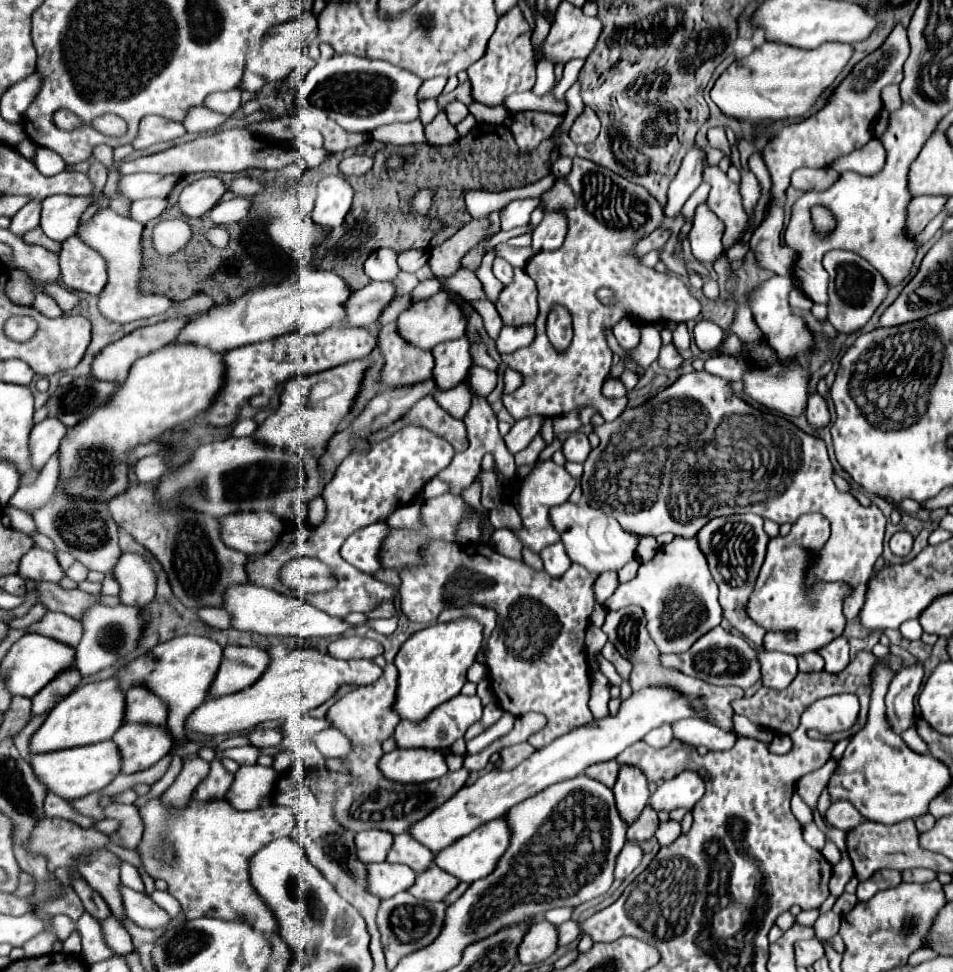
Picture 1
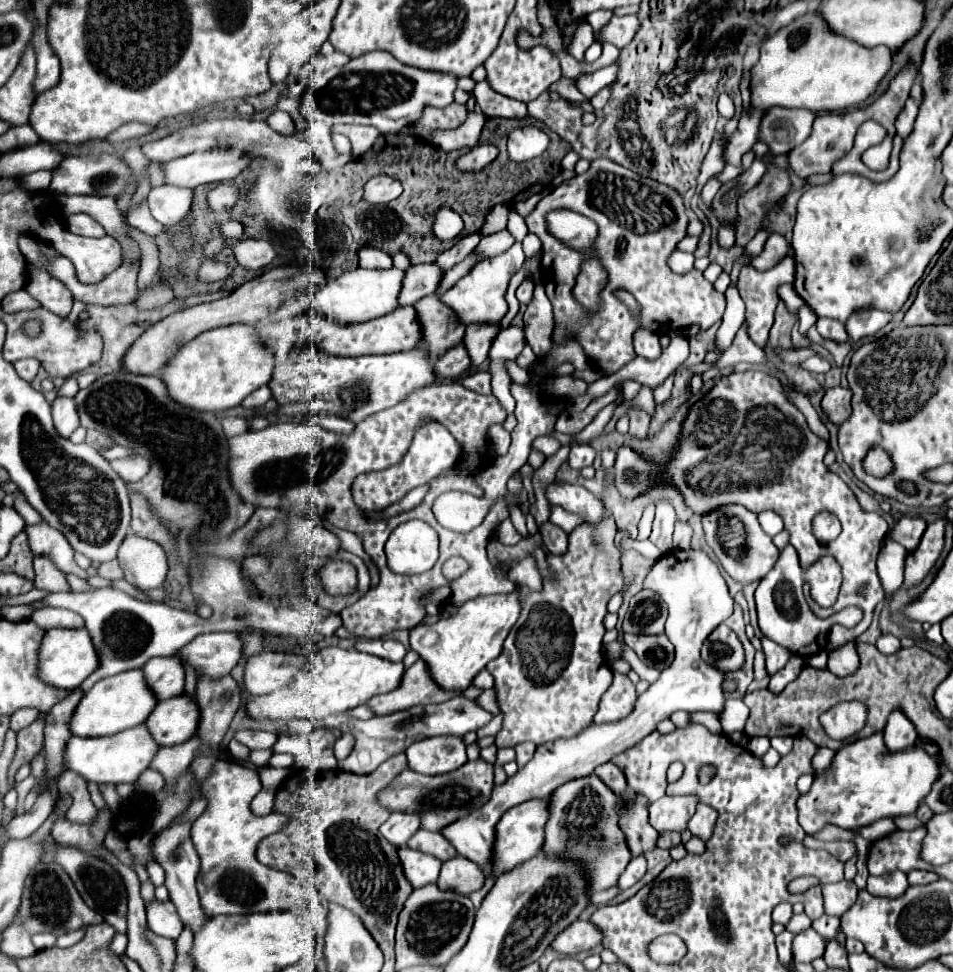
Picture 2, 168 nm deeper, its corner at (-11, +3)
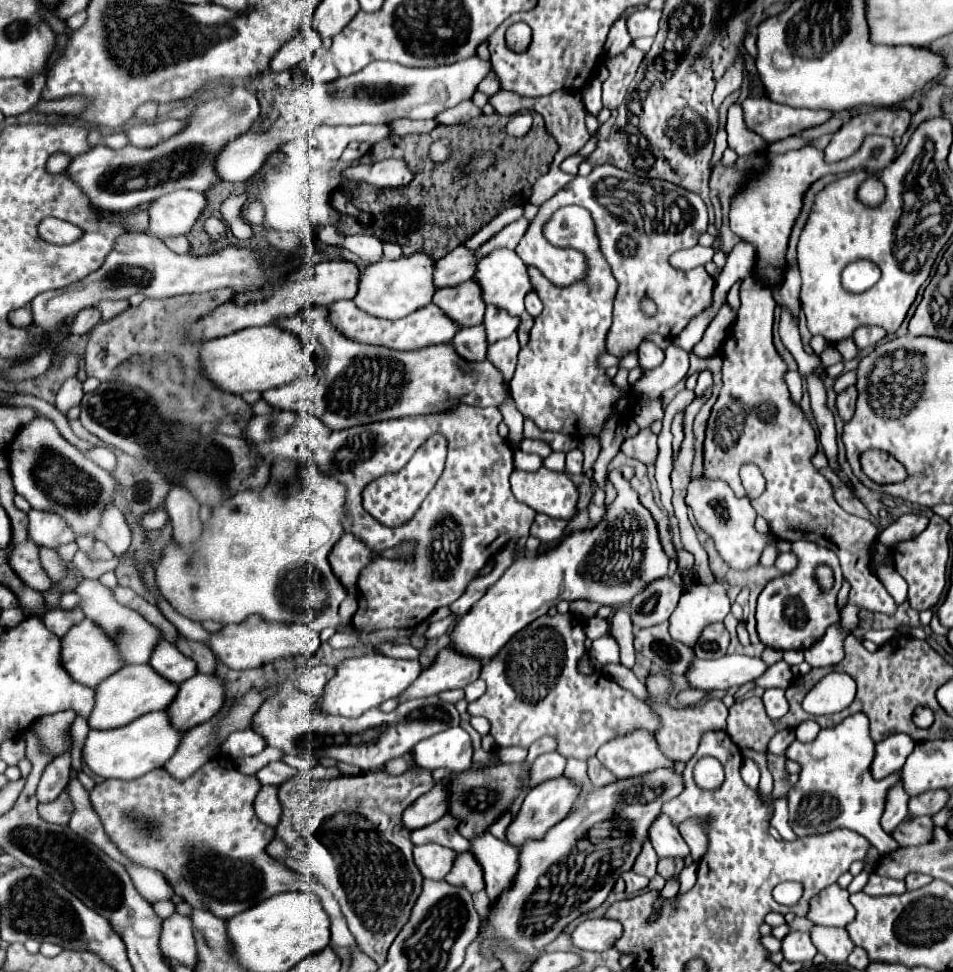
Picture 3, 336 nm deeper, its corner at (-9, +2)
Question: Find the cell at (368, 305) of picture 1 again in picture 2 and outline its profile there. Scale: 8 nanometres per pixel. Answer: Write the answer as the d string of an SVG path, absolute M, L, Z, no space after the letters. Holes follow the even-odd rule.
M437 262L411 266L405 274L403 290L401 290L401 296L399 296L401 306L415 304L423 296L433 294L439 288L441 278L443 278L443 268Z

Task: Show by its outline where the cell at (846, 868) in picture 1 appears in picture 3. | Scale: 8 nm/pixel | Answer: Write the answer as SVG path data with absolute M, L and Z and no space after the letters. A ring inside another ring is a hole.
M831 885L823 889L817 897L811 899L811 909L807 919L811 919L815 925L827 925L827 927L845 927L855 917L855 909L849 903L849 891Z

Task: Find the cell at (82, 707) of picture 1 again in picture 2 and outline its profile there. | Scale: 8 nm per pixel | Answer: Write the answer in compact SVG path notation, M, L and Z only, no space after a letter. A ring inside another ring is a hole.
M141 670L121 672L117 676L99 680L89 690L89 694L81 698L71 718L71 732L75 736L111 736L143 724L155 706L157 706L157 700L153 700L153 692L149 692L145 684L145 676L141 676Z

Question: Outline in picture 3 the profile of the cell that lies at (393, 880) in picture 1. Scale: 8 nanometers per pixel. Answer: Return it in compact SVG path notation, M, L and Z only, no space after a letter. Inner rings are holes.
M423 845L413 849L413 857L425 879L439 881L449 873L455 853L451 853L451 849L443 849L441 845Z

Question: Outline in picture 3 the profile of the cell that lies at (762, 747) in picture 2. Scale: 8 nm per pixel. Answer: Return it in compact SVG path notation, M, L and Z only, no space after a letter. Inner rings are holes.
M785 729L785 731L779 731L777 735L771 737L771 741L767 743L767 753L775 753L775 755L783 755L787 745L795 739L795 733L793 729Z

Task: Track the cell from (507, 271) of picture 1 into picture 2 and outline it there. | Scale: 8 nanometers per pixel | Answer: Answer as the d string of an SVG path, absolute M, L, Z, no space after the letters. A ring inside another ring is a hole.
M523 280L521 286L517 288L517 300L523 304L529 304L533 298L533 288L535 288L535 284L531 280Z

